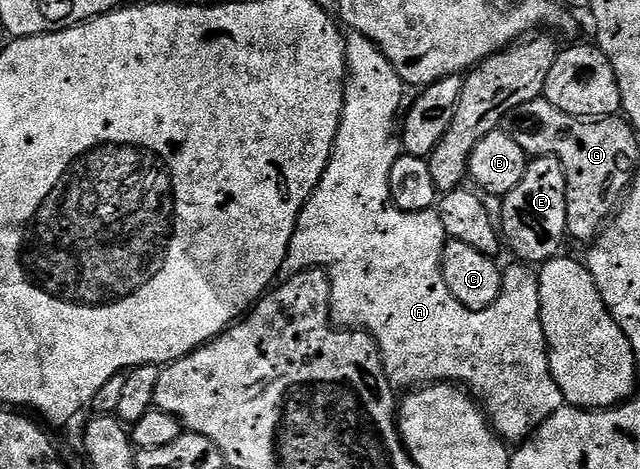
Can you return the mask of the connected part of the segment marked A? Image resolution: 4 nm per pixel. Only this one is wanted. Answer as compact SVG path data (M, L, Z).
M353 32L347 33L345 39L346 87L344 88L344 112L340 116L340 128L336 132L336 140L332 148L332 156L328 160L328 168L296 220L296 228L292 232L292 240L288 244L286 263L282 265L282 274L289 276L298 274L302 270L324 268L326 273L330 275L330 321L339 328L364 330L373 336L378 345L378 350L382 354L382 363L391 386L395 388L401 388L401 386L421 388L432 386L435 382L461 384L472 395L473 401L484 411L485 417L494 427L494 431L498 433L499 438L507 444L521 444L564 406L560 388L556 386L556 382L552 378L552 372L549 370L549 356L546 349L544 328L541 327L538 274L526 264L514 264L518 266L510 267L507 265L502 271L502 295L487 310L464 308L464 304L460 304L460 300L456 300L456 296L452 296L452 292L448 292L448 284L444 284L444 276L442 275L442 253L448 239L437 209L416 212L400 211L391 203L389 172L391 172L393 164L396 163L400 155L400 142L396 137L396 119L403 109L402 90L404 91L404 83L400 80L396 68L392 68L392 64L388 64L388 60L380 52L380 48L376 48L376 44L372 44L372 40Z

